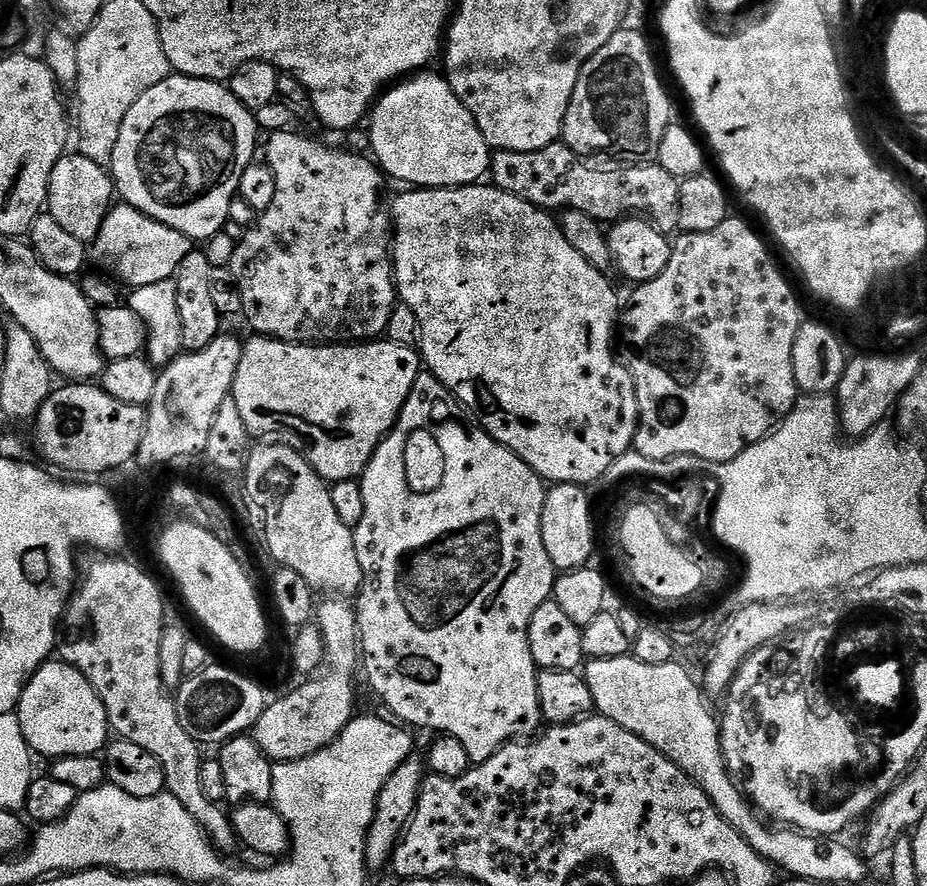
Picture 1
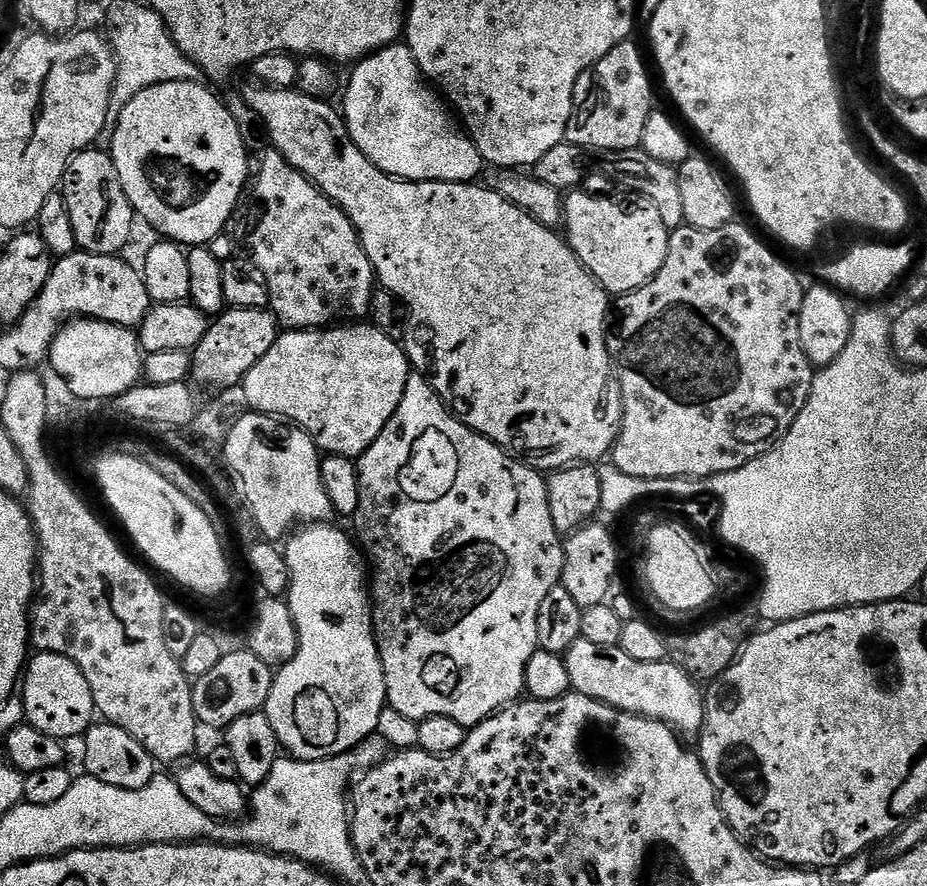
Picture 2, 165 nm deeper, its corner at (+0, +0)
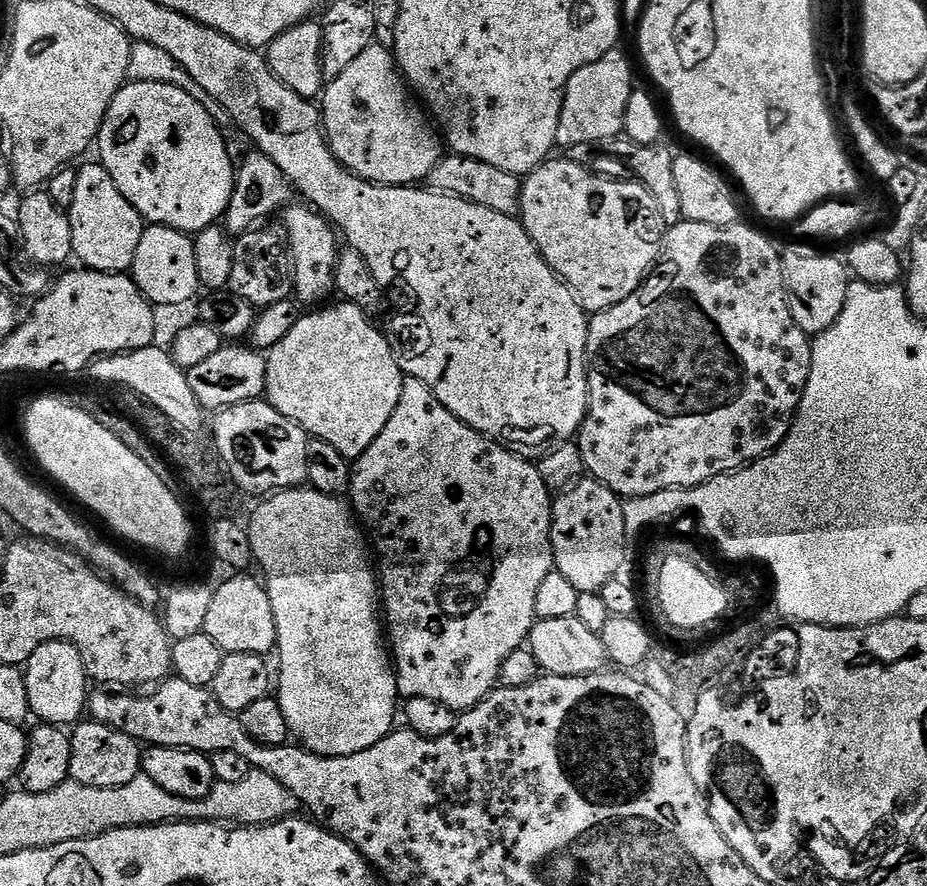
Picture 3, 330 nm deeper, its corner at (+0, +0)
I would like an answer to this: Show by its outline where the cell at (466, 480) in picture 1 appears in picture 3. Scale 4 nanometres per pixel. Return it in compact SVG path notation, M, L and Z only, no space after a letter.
M413 376L407 377L402 390L402 398L386 422L386 430L374 438L370 447L354 461L350 507L358 517L363 531L370 537L371 547L378 557L378 583L382 589L382 616L386 621L386 640L390 645L390 655L396 669L396 691L404 698L434 698L442 706L450 706L458 714L482 702L497 687L502 670L502 662L514 654L514 650L525 647L531 637L532 626L536 623L534 594L542 587L546 574L554 570L552 562L552 501L546 482L542 482L539 467L531 459L518 456L489 440L481 432L475 432L463 424L458 417L450 414L442 402L422 382Z

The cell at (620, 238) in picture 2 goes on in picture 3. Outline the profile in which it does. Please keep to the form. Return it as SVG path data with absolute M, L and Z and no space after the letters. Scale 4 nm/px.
M549 158L523 177L520 189L519 219L538 250L560 279L576 293L576 299L589 314L605 312L630 298L643 285L654 265L661 259L664 237L670 227L658 210L658 202L639 182L607 180L595 176L591 167L567 158Z

